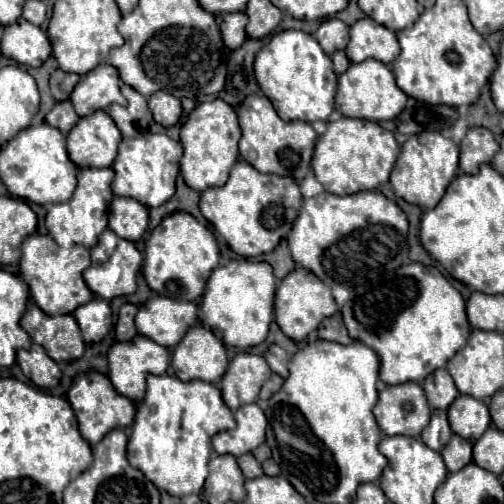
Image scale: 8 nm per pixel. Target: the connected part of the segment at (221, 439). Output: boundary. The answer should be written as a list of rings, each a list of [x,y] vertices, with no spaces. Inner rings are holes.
[[[246,404],[234,412],[236,428],[218,432],[212,438],[212,446],[218,454],[242,456],[252,452],[264,442],[268,420],[258,404]]]

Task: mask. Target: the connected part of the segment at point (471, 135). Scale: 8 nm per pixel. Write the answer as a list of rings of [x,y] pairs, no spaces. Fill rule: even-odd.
[[[470,128],[460,142],[460,170],[466,174],[478,172],[478,166],[490,162],[498,152],[498,142],[486,128]]]

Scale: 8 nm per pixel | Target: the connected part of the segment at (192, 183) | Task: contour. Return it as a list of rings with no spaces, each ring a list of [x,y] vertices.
[[[222,98],[198,104],[190,112],[180,132],[180,142],[184,148],[184,156],[180,160],[180,172],[184,176],[184,182],[196,192],[204,192],[206,188],[226,184],[230,168],[238,160],[240,136],[242,134],[238,126],[238,114],[230,104],[226,104]]]

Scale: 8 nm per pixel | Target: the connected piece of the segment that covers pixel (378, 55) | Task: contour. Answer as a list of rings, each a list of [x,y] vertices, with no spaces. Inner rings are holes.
[[[362,18],[350,28],[350,42],[346,46],[346,56],[352,62],[362,62],[374,58],[382,64],[390,64],[400,52],[396,34],[372,18]]]

